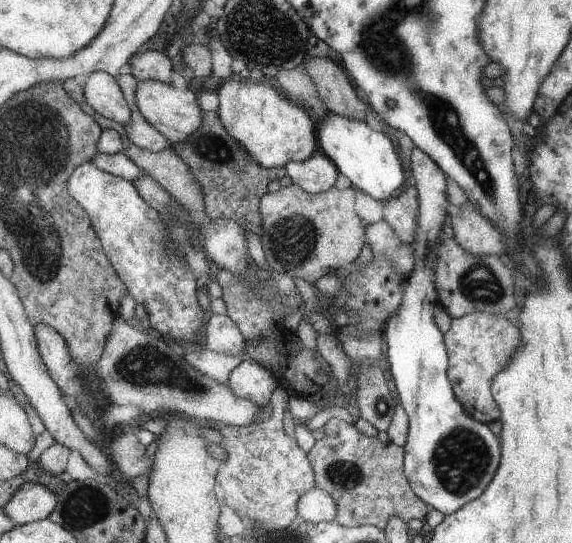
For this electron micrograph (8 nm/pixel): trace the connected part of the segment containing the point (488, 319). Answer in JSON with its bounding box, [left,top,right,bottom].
[444,311,521,424]

